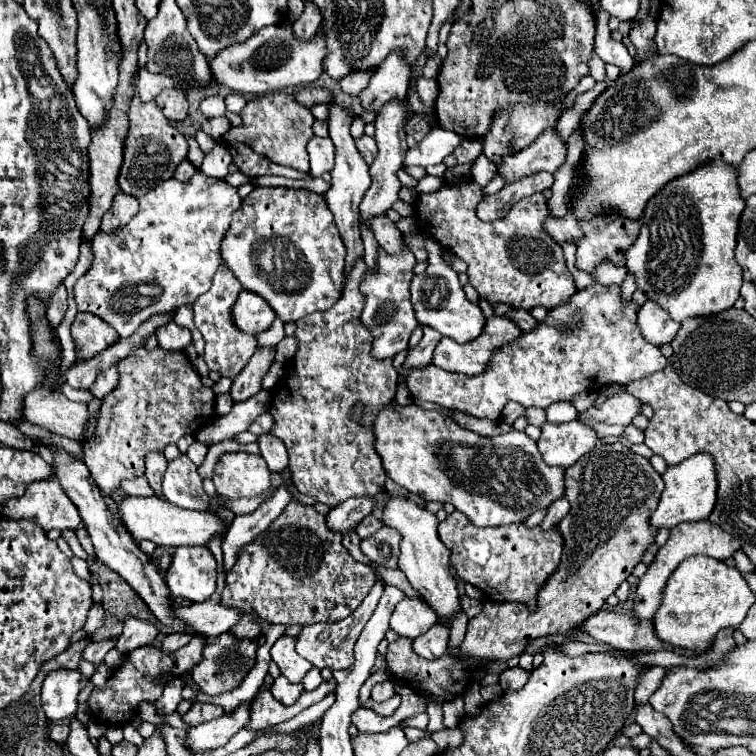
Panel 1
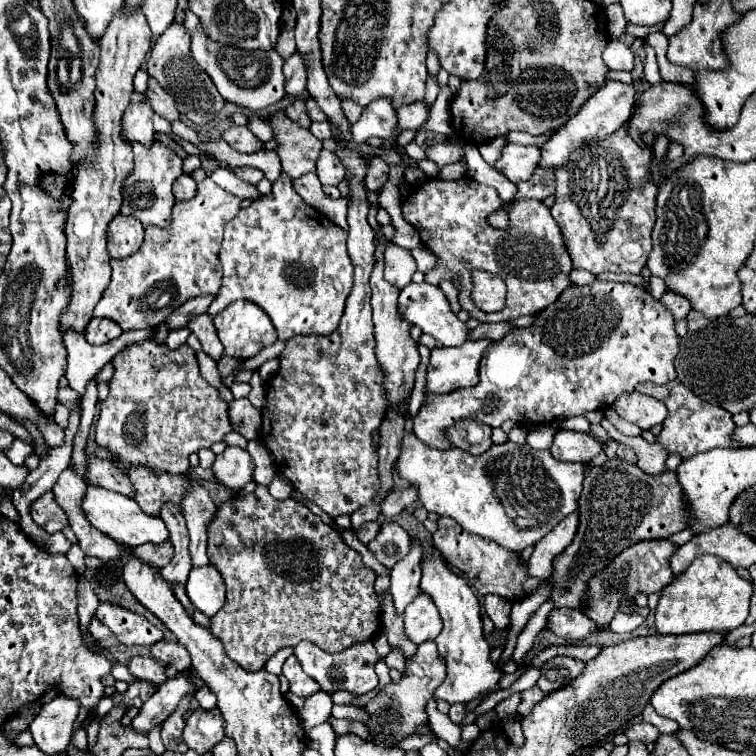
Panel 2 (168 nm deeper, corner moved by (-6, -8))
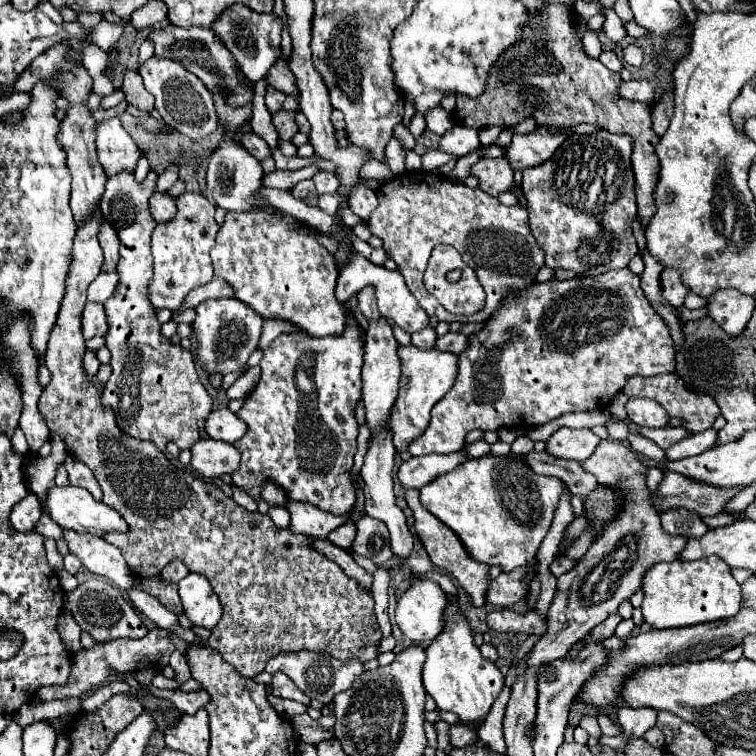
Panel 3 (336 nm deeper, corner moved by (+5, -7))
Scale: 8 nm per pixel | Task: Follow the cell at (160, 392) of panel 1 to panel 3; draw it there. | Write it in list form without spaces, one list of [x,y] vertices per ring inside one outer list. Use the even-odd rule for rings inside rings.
[[[121,171],[109,177],[101,197],[103,219],[117,229],[121,239],[121,259],[117,265],[121,283],[113,299],[105,303],[109,319],[105,347],[111,351],[111,377],[103,387],[101,401],[103,407],[113,409],[117,427],[125,435],[137,441],[151,441],[159,451],[165,451],[167,443],[191,449],[201,439],[197,421],[207,419],[213,399],[199,381],[191,351],[161,339],[161,325],[145,295],[151,279],[151,235],[157,227],[149,211],[149,199],[155,193],[157,179],[155,171],[149,171],[143,181],[135,179],[135,171]]]

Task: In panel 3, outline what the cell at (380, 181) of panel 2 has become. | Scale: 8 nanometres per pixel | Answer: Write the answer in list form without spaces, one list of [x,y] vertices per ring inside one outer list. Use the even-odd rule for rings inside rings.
[[[361,179],[353,191],[351,191],[351,197],[349,197],[349,209],[363,217],[363,219],[369,219],[369,215],[375,211],[377,207],[377,195],[375,195],[375,189],[367,185],[365,179]]]

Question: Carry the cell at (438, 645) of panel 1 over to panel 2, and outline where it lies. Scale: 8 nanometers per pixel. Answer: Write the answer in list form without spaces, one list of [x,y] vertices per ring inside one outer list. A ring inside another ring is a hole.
[[[424,642],[418,646],[416,654],[412,660],[406,660],[406,670],[398,682],[386,684],[380,694],[364,706],[368,712],[368,722],[364,724],[366,730],[370,732],[370,742],[382,748],[394,748],[398,746],[400,740],[414,736],[420,726],[428,724],[428,714],[426,714],[426,704],[428,700],[434,698],[434,690],[442,684],[446,676],[444,662],[438,658],[436,644],[434,642]]]

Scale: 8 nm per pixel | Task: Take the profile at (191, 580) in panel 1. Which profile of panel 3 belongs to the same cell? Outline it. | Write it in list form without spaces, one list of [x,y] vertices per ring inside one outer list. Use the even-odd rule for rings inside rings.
[[[189,573],[177,585],[179,585],[181,603],[189,621],[193,625],[213,629],[221,619],[221,603],[211,583],[199,573]]]

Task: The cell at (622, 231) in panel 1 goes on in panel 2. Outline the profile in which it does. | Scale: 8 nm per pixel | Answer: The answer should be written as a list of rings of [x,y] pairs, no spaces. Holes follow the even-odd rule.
[[[628,126],[618,128],[604,140],[584,144],[570,154],[564,168],[556,168],[556,192],[552,218],[560,226],[574,268],[600,272],[640,274],[652,250],[650,232],[654,228],[654,208],[658,186],[650,180],[652,150],[640,146],[628,134]]]

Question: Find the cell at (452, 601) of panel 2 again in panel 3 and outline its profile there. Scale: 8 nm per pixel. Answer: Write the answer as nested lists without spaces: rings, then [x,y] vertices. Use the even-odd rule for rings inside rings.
[[[447,595],[447,605],[443,609],[443,629],[425,647],[427,661],[423,665],[423,685],[427,693],[435,699],[441,711],[455,711],[463,723],[469,727],[481,725],[489,713],[493,701],[503,689],[503,673],[479,653],[473,643],[473,631],[463,615],[459,597]]]

